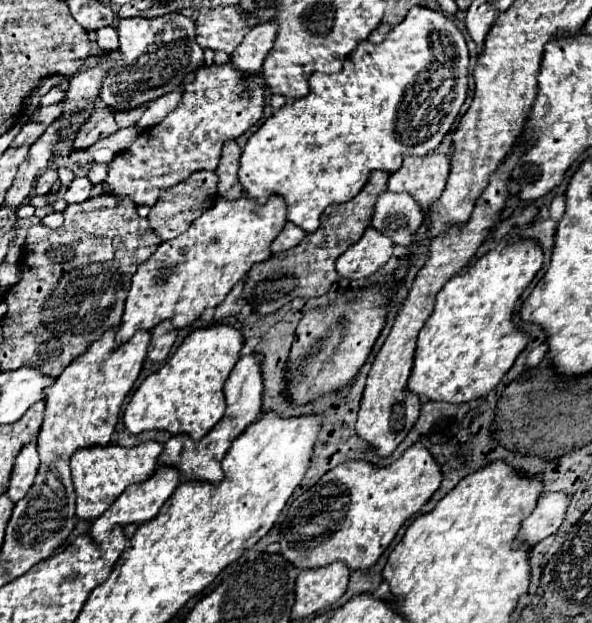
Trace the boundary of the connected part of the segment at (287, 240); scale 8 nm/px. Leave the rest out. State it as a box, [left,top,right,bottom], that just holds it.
[271,223,305,255]

